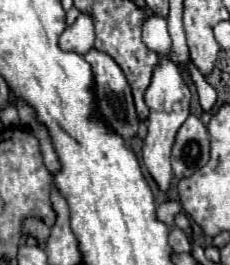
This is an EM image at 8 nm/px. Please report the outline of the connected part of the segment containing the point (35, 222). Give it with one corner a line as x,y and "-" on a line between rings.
25,219
25,223
23,223
23,235
25,233
31,233
31,235
35,235
37,239
39,239
39,245
43,247
45,245
45,239
49,237
49,227
41,221
41,219

